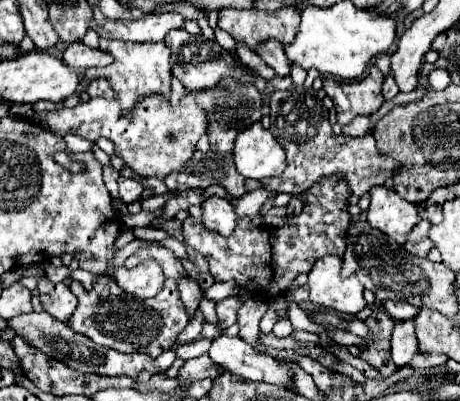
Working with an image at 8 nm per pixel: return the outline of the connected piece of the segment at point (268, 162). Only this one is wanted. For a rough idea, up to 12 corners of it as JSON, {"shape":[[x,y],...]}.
{"shape":[[262,123],[236,137],[236,171],[276,177],[286,153]]}

